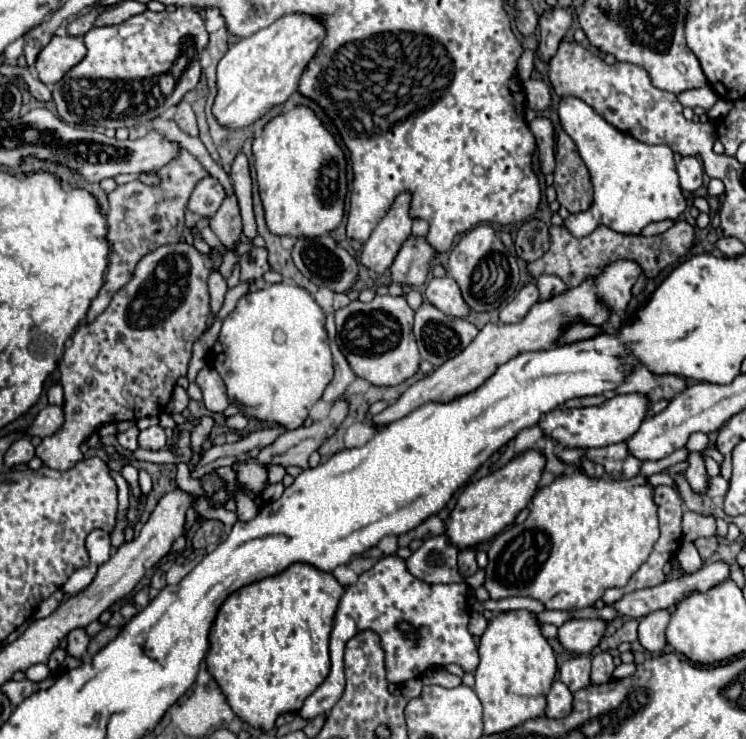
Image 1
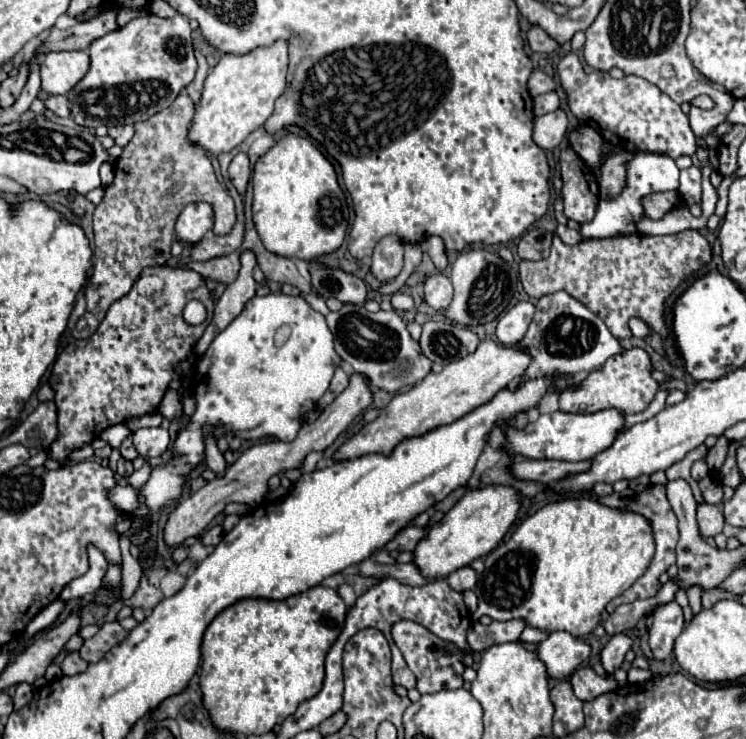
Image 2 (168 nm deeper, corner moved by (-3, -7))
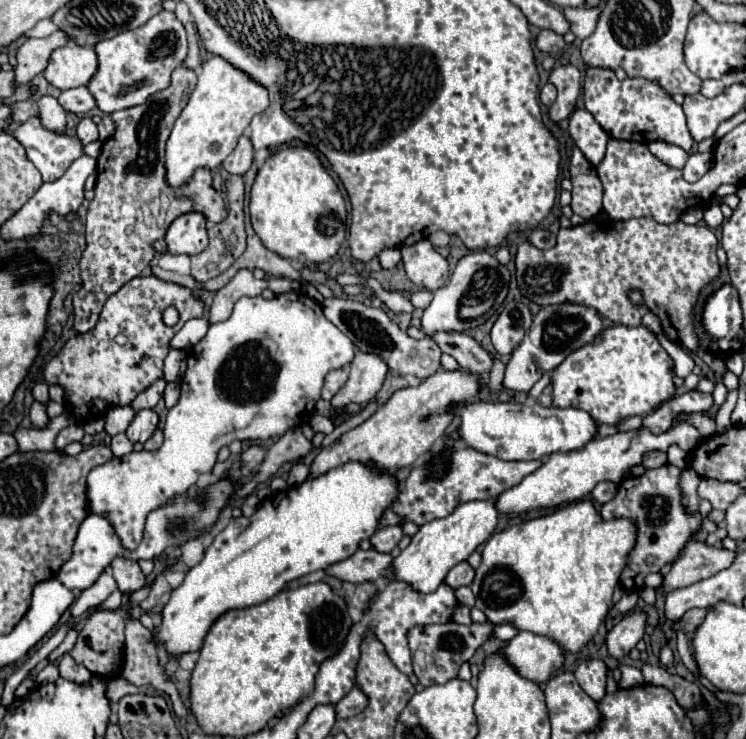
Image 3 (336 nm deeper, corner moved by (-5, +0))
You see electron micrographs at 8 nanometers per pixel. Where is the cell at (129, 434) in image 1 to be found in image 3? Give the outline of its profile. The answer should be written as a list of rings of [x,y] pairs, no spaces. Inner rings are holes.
[[[115,434],[111,438],[111,452],[113,452],[113,456],[125,456],[125,454],[133,452],[133,442],[129,442],[129,438],[125,434]]]

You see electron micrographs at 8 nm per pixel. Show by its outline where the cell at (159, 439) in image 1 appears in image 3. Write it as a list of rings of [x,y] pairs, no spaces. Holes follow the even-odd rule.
[[[139,410],[127,428],[127,438],[131,442],[145,442],[157,428],[157,414],[153,410]]]

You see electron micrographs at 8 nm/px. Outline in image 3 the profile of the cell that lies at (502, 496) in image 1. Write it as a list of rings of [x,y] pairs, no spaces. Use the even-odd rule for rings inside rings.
[[[493,500],[481,502],[465,502],[455,508],[451,516],[431,520],[419,528],[413,536],[411,544],[401,550],[397,558],[391,562],[391,578],[397,582],[409,584],[417,592],[435,592],[439,584],[445,580],[447,572],[457,564],[467,560],[467,556],[477,550],[477,546],[485,544],[497,526],[497,510]]]

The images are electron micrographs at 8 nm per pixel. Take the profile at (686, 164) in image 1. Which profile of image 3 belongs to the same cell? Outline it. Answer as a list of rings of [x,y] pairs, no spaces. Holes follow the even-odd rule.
[[[695,152],[689,156],[687,164],[683,166],[683,178],[687,182],[697,182],[707,170],[711,168],[711,154],[701,154],[701,152]]]

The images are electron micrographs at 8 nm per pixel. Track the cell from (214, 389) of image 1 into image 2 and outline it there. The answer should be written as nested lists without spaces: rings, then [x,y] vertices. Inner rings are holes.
[[[205,425],[205,429],[203,429],[203,439],[205,439],[205,445],[207,445],[205,463],[209,463],[207,467],[221,479],[221,477],[225,475],[227,463],[225,463],[223,455],[221,455],[219,449],[217,449],[217,443],[215,443],[215,437],[213,437],[213,427],[211,427],[211,425]]]

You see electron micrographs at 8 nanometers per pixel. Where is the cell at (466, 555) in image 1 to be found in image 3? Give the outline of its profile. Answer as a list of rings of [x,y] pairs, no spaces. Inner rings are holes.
[[[459,562],[457,566],[453,566],[445,578],[445,584],[451,586],[453,590],[459,588],[459,586],[469,586],[473,582],[473,576],[475,576],[475,570],[469,568],[467,562]]]

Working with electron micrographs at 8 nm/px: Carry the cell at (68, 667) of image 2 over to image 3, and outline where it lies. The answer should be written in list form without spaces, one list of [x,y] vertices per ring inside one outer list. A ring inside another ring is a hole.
[[[65,654],[65,656],[57,662],[57,666],[59,666],[61,678],[65,678],[65,680],[71,680],[71,682],[75,682],[75,684],[89,684],[89,682],[91,682],[91,672],[89,672],[85,666],[77,664],[69,654]]]

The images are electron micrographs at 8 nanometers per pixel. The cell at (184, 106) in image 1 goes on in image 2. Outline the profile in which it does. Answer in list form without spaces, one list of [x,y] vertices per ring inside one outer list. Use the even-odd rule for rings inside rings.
[[[181,93],[167,111],[161,111],[159,115],[153,115],[151,119],[147,119],[143,123],[135,123],[137,133],[129,141],[129,145],[123,149],[123,155],[113,165],[115,183],[105,189],[105,197],[97,205],[95,215],[93,215],[95,263],[93,263],[93,269],[89,275],[89,285],[85,287],[87,311],[81,315],[81,319],[77,321],[77,325],[73,329],[75,339],[87,339],[97,331],[97,327],[105,319],[105,313],[111,307],[111,303],[115,303],[117,299],[121,299],[123,295],[127,295],[131,291],[139,273],[145,267],[165,265],[171,259],[171,243],[175,239],[175,221],[187,203],[207,201],[213,207],[217,207],[217,235],[231,233],[235,219],[237,219],[235,203],[233,203],[231,195],[223,189],[223,185],[217,181],[207,151],[199,143],[187,141],[193,117],[195,117],[195,103],[191,101],[191,97],[187,93]],[[91,283],[97,283],[99,289],[91,291]]]

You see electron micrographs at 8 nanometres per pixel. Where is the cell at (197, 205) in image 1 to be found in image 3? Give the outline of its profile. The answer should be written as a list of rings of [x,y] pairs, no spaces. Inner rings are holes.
[[[189,212],[179,216],[165,234],[169,254],[199,254],[207,248],[207,228],[205,216],[199,212]]]

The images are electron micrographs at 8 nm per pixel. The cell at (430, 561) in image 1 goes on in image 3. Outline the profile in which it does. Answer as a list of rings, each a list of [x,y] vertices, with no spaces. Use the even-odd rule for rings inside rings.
[[[357,550],[343,562],[325,568],[325,574],[339,578],[341,582],[379,582],[391,572],[391,554],[381,554],[373,550]]]

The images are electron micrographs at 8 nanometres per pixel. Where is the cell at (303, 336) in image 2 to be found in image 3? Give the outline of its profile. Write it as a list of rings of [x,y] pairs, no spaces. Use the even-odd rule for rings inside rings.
[[[303,292],[279,294],[271,300],[265,300],[263,296],[245,296],[237,300],[229,320],[211,324],[203,340],[193,346],[187,358],[187,370],[181,378],[179,402],[169,408],[165,418],[165,440],[161,448],[153,452],[141,450],[121,458],[111,458],[109,462],[95,466],[89,472],[89,512],[99,516],[105,514],[115,534],[119,536],[121,546],[127,550],[135,550],[141,542],[147,514],[161,504],[169,504],[173,496],[185,494],[203,472],[209,472],[213,468],[219,448],[229,446],[235,440],[243,442],[277,438],[283,436],[287,430],[305,424],[315,412],[317,400],[321,398],[321,388],[327,372],[351,364],[355,352],[355,344],[323,316],[321,304],[317,304]]]

